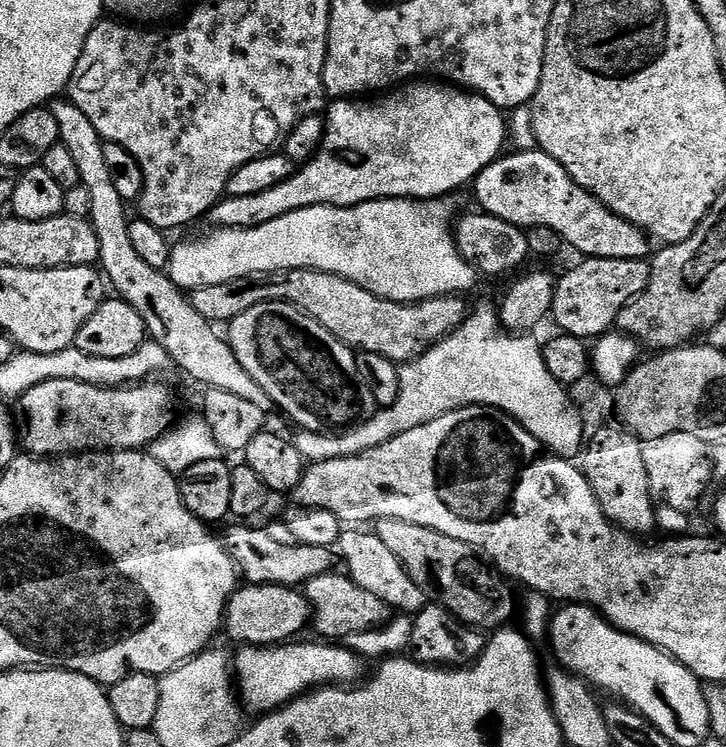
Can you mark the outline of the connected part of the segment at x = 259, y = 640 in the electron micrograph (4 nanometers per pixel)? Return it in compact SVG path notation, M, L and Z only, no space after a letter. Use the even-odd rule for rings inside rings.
M245 583L228 599L222 628L236 646L275 646L295 641L299 637L296 635L311 623L312 607L300 588Z

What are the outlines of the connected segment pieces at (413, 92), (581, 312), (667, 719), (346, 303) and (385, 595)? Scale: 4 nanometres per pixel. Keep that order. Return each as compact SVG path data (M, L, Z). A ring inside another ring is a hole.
M412 82L397 87L394 94L369 99L364 102L369 104L361 108L351 99L337 99L333 103L336 105L327 109L324 138L315 156L299 170L293 171L290 178L278 182L278 186L270 186L270 190L262 190L262 194L225 195L212 207L210 220L213 220L213 225L216 228L253 228L298 210L327 204L331 208L352 208L362 202L393 200L399 196L410 200L435 200L452 194L448 192L458 191L463 184L471 185L476 175L499 160L505 151L505 113L486 97L474 92L444 82L428 83L432 82Z
M584 258L579 262L581 264L577 268L570 269L564 277L561 275L557 279L550 316L553 321L556 319L556 324L560 327L557 329L561 333L577 336L578 339L588 342L607 333L619 321L622 310L630 301L642 295L650 282L652 265L647 259L627 260L626 258L598 258L597 260Z
M568 604L561 608L564 609L561 612L559 609L552 617L550 641L552 640L553 650L560 655L559 663L567 671L583 678L593 689L601 693L609 692L612 698L642 713L655 728L673 730L672 728L709 727L710 705L705 689L700 689L703 688L701 681L697 680L686 666L675 663L667 652L654 647L653 644L647 644L645 640L615 628L596 609L589 608L587 604Z
M313 268L259 272L253 276L234 278L230 282L218 282L218 286L202 286L191 293L190 299L194 310L198 310L198 314L202 314L202 318L212 321L216 326L231 324L234 318L238 318L238 314L246 314L246 310L250 310L250 306L258 306L271 300L292 304L310 318L314 318L314 322L318 322L326 330L330 330L330 334L334 334L334 338L338 338L349 348L370 354L382 354L382 358L391 360L397 366L403 366L425 355L435 345L432 344L435 340L440 340L443 336L444 339L451 337L452 333L465 323L464 315L468 312L468 304L464 301L467 299L461 298L459 295L435 296L432 300L421 300L419 304L396 304L393 300L384 300L380 296L374 295L373 292L367 292L362 286L342 276L319 272Z
M346 528L340 533L339 542L336 545L337 553L346 562L347 573L358 586L370 591L370 594L378 594L389 606L389 609L400 612L415 614L421 612L426 603L426 593L410 578L410 574L398 562L382 540L375 536L375 533L364 533L360 528Z

